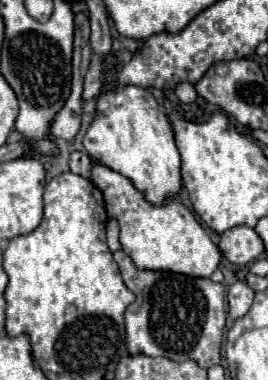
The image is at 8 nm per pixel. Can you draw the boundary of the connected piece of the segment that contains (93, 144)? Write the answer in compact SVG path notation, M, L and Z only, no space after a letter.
M131 85L131 87L123 87L121 91L113 91L111 87L107 91L103 91L97 101L97 117L89 125L89 129L83 137L83 147L93 159L101 161L109 169L127 177L145 195L145 199L151 205L157 205L157 207L165 205L167 201L179 197L179 193L183 191L181 155L179 155L179 149L175 147L171 125L167 121L167 115L159 109L155 97L147 89Z

